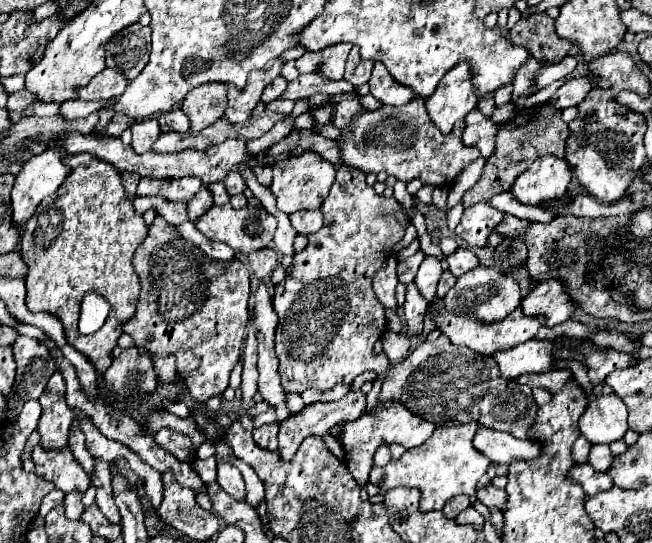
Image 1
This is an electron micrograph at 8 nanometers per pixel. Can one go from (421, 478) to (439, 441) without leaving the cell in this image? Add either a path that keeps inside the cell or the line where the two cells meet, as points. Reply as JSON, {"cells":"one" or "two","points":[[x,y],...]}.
{"cells":"one","points":[[431,459]]}

